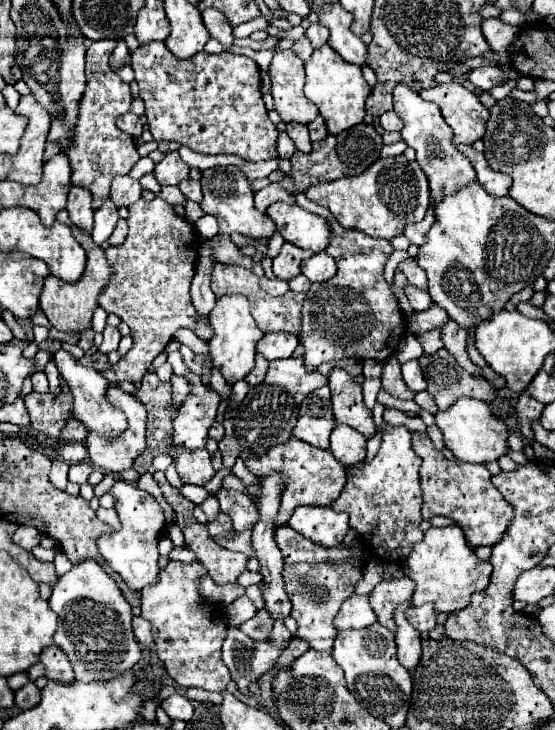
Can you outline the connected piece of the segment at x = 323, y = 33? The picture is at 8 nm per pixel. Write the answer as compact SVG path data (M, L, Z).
M312 23L312 25L306 29L306 37L310 39L310 43L312 43L314 49L320 49L320 47L328 41L328 31L326 31L326 27L322 27L320 23Z

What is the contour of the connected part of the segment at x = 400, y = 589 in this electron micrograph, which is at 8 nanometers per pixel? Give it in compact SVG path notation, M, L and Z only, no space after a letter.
M402 577L402 579L382 581L368 595L372 609L378 615L378 621L384 627L388 627L392 633L396 631L396 625L394 625L394 609L400 603L410 601L412 599L412 593L414 593L414 581L408 579L408 577Z

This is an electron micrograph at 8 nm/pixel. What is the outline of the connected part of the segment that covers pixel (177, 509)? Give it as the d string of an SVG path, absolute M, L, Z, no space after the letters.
M156 471L156 473L154 473L154 479L158 481L158 485L160 485L162 493L164 493L164 499L166 499L166 501L172 505L172 509L174 509L174 515L176 515L176 517L174 517L174 523L176 523L176 525L180 525L180 529L182 529L182 533L184 533L184 539L186 539L186 547L188 547L190 551L194 551L196 559L198 559L198 561L200 561L200 563L206 567L206 571L208 571L208 575L214 579L214 583L216 583L216 585L224 585L224 583L236 583L238 575L246 571L248 557L246 557L246 555L242 555L242 553L228 551L228 549L220 547L220 545L218 545L214 539L210 539L206 525L198 523L198 521L192 517L192 511L188 509L186 499L180 495L180 491L178 491L178 489L174 489L174 487L172 487L172 485L166 481L164 473Z

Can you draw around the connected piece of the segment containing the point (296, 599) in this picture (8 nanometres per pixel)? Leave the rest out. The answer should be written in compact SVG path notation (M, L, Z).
M294 563L284 567L282 577L284 577L284 589L292 601L292 611L290 617L296 619L298 623L298 637L308 641L312 649L318 651L332 651L334 639L336 639L336 627L334 627L334 617L342 605L344 599L348 599L354 593L356 583L362 579L362 567L354 563L344 563L344 565L310 565L310 563Z

